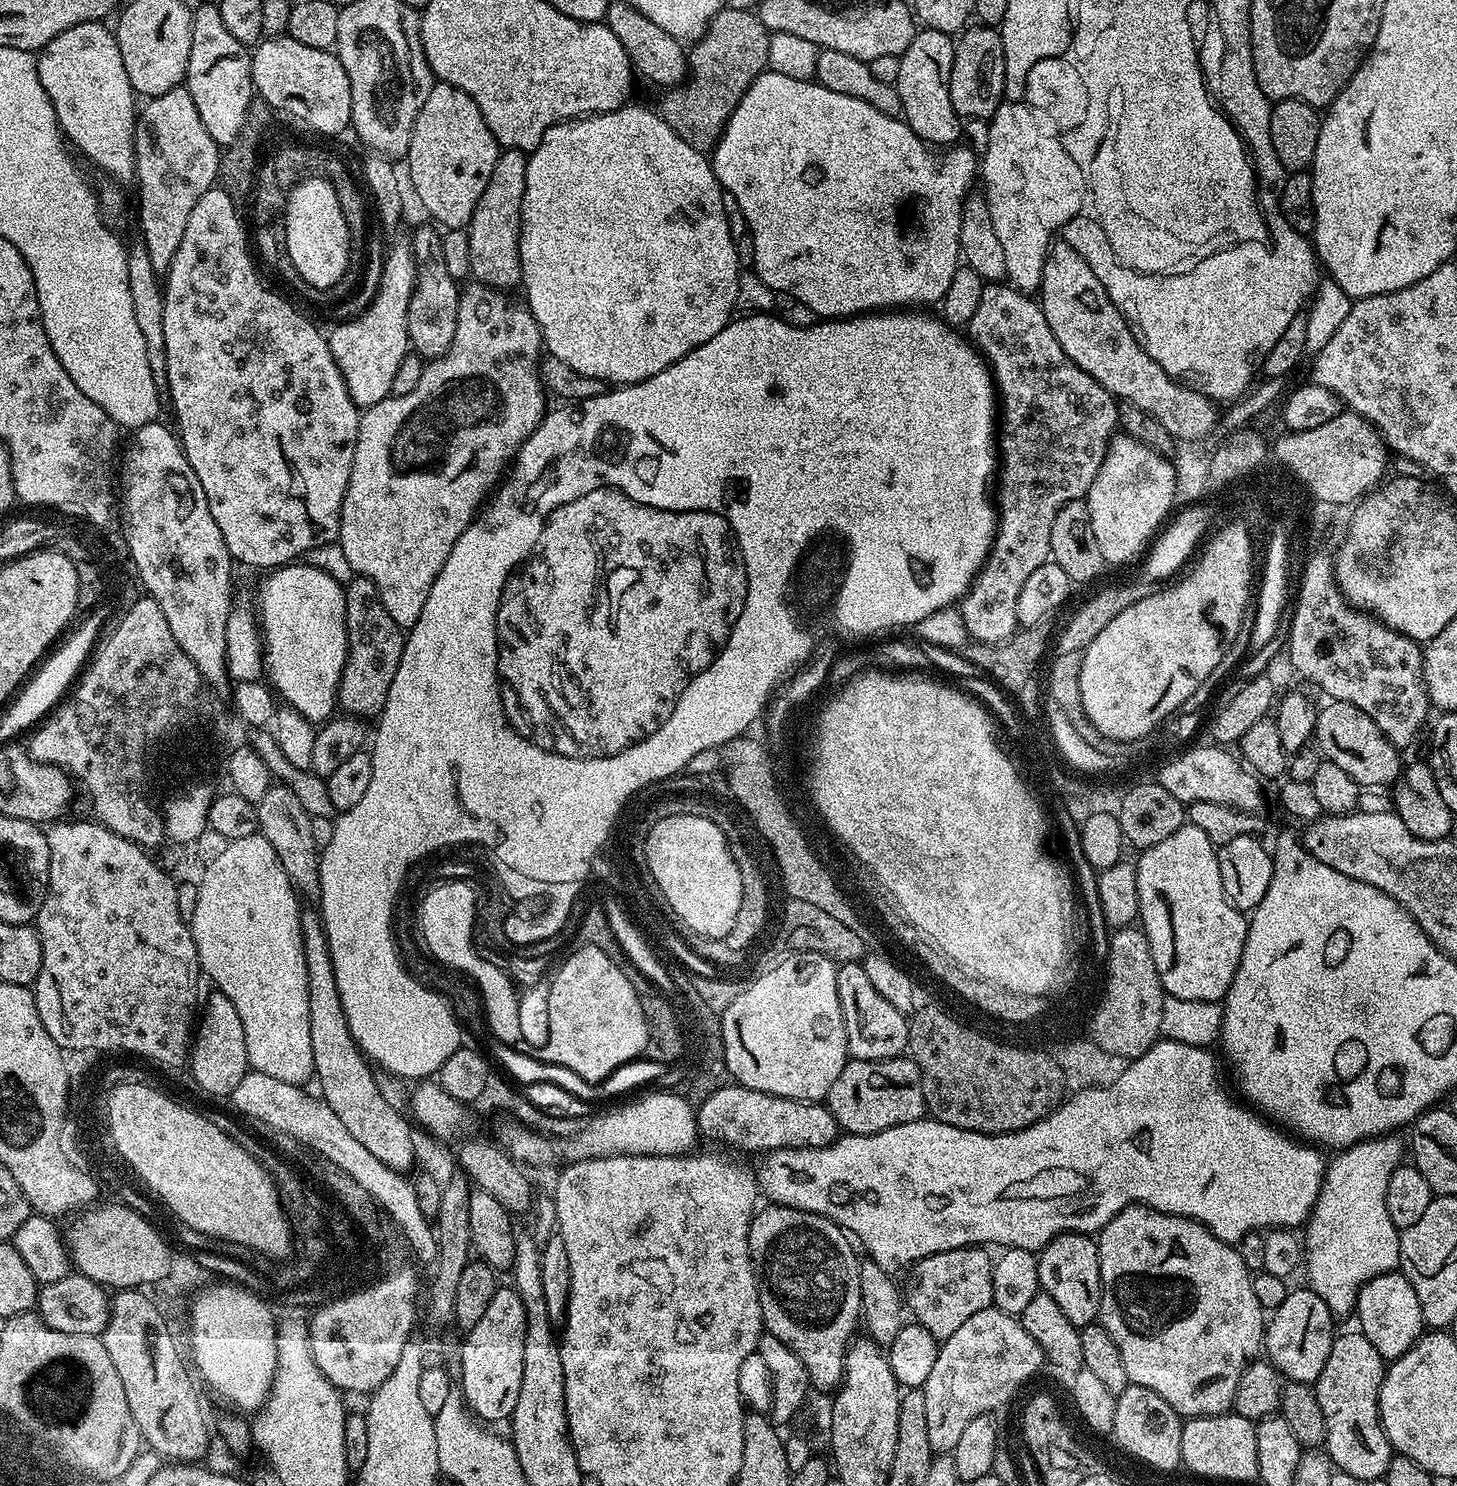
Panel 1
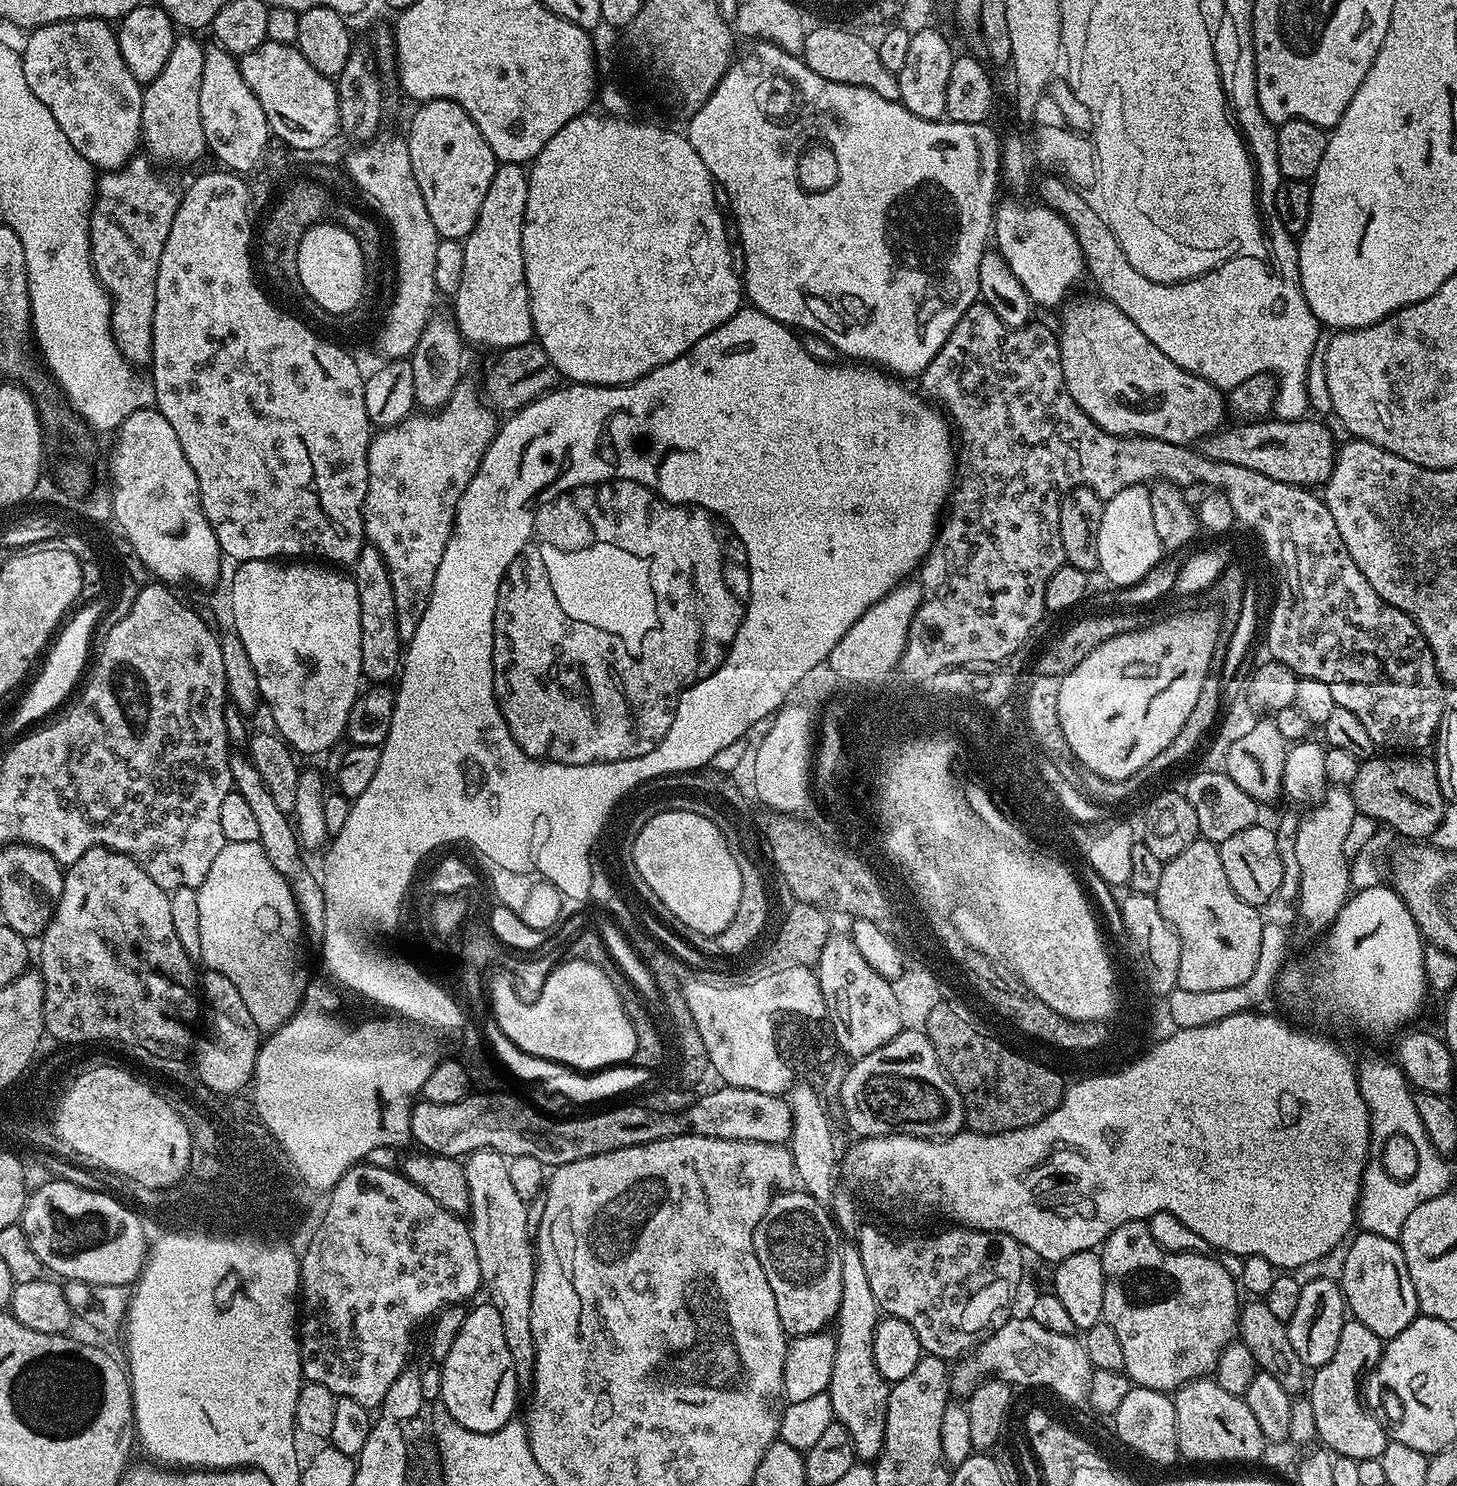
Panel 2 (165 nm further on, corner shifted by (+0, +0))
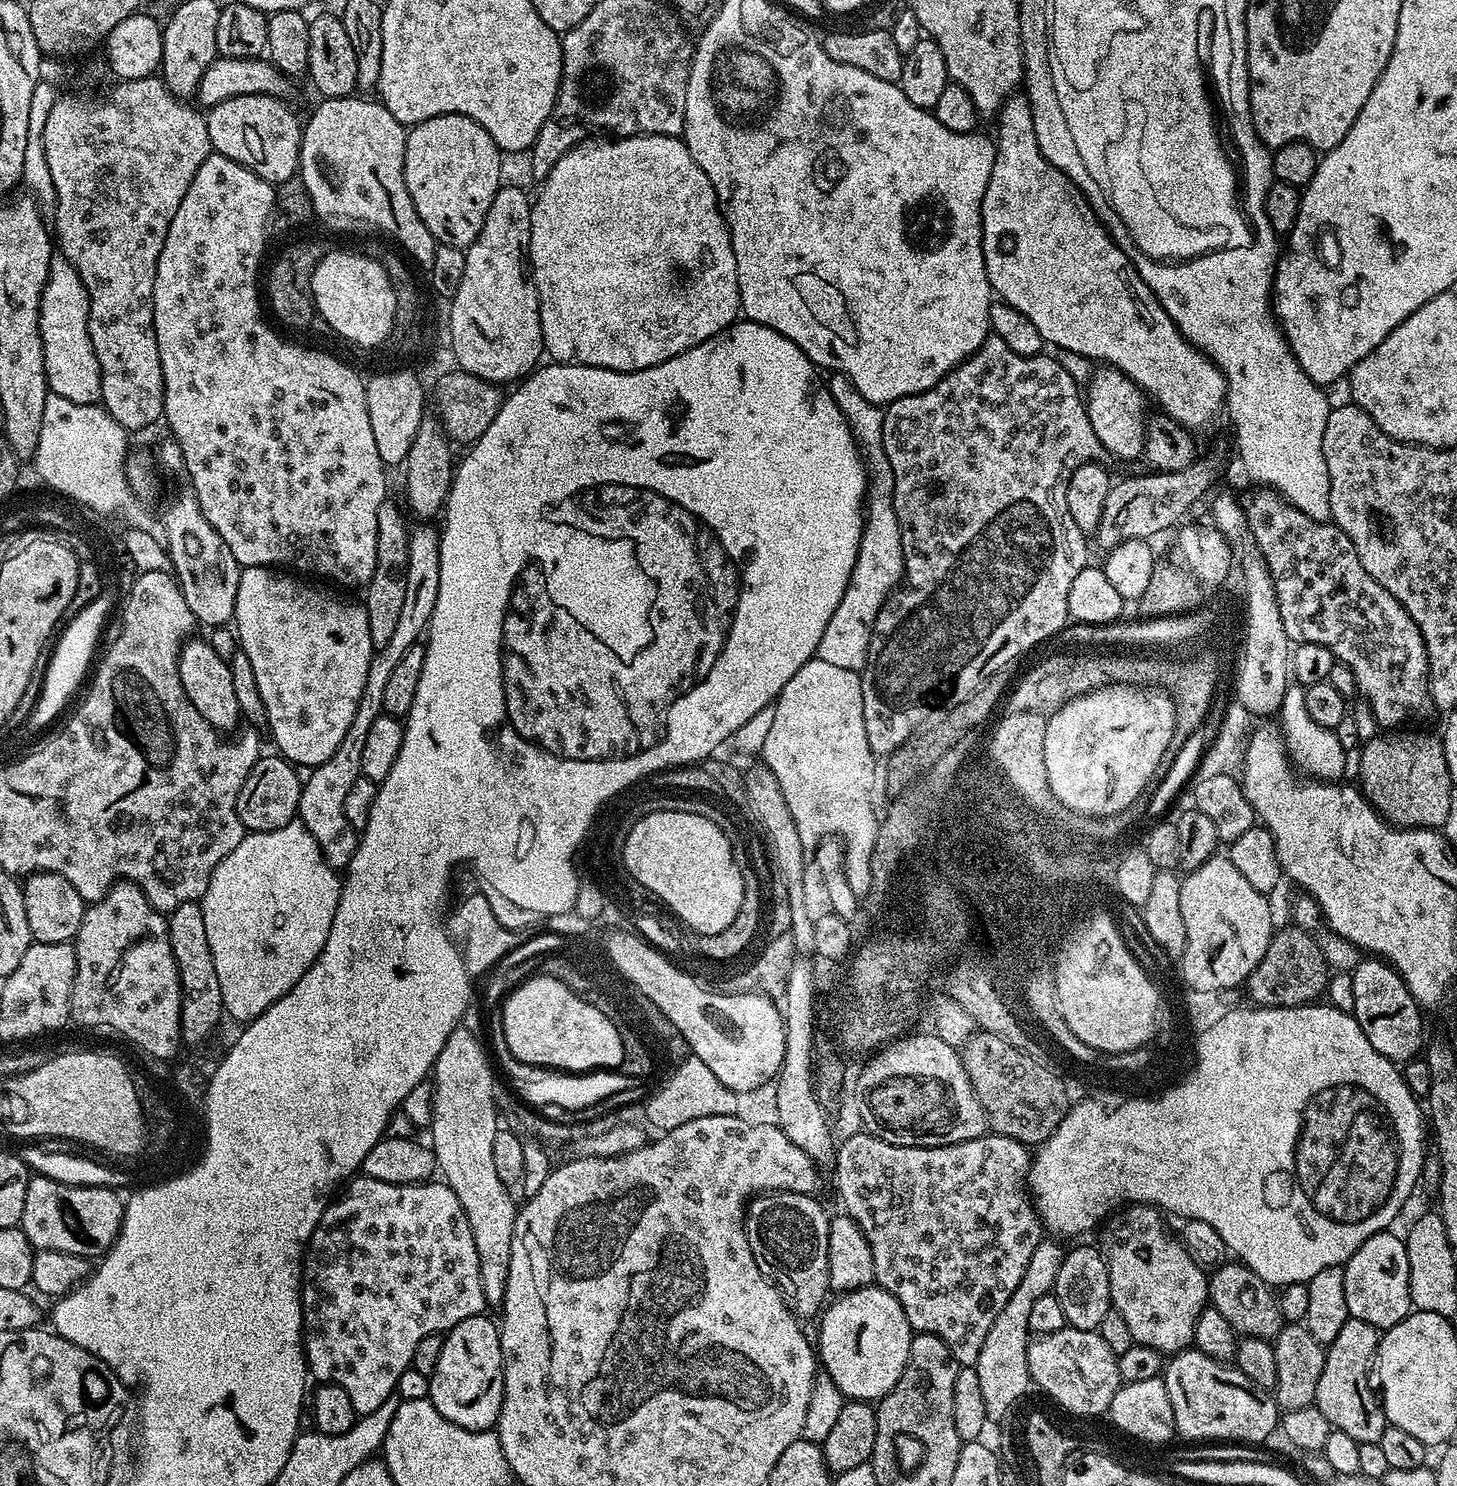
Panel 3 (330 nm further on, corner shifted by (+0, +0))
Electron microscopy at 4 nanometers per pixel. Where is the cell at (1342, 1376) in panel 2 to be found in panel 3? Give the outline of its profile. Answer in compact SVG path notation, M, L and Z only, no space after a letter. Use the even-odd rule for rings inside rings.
M1348 1319L1342 1330L1338 1330L1338 1338L1334 1338L1334 1342L1327 1345L1324 1354L1325 1365L1322 1366L1322 1374L1318 1379L1316 1408L1322 1410L1322 1414L1326 1414L1326 1422L1330 1422L1335 1431L1350 1434L1350 1438L1354 1438L1360 1444L1379 1444L1382 1430L1386 1427L1381 1401L1374 1391L1373 1381L1372 1384L1368 1381L1368 1368L1370 1372L1376 1358L1376 1350L1380 1347L1380 1337L1381 1333L1374 1326L1370 1326L1370 1322Z

